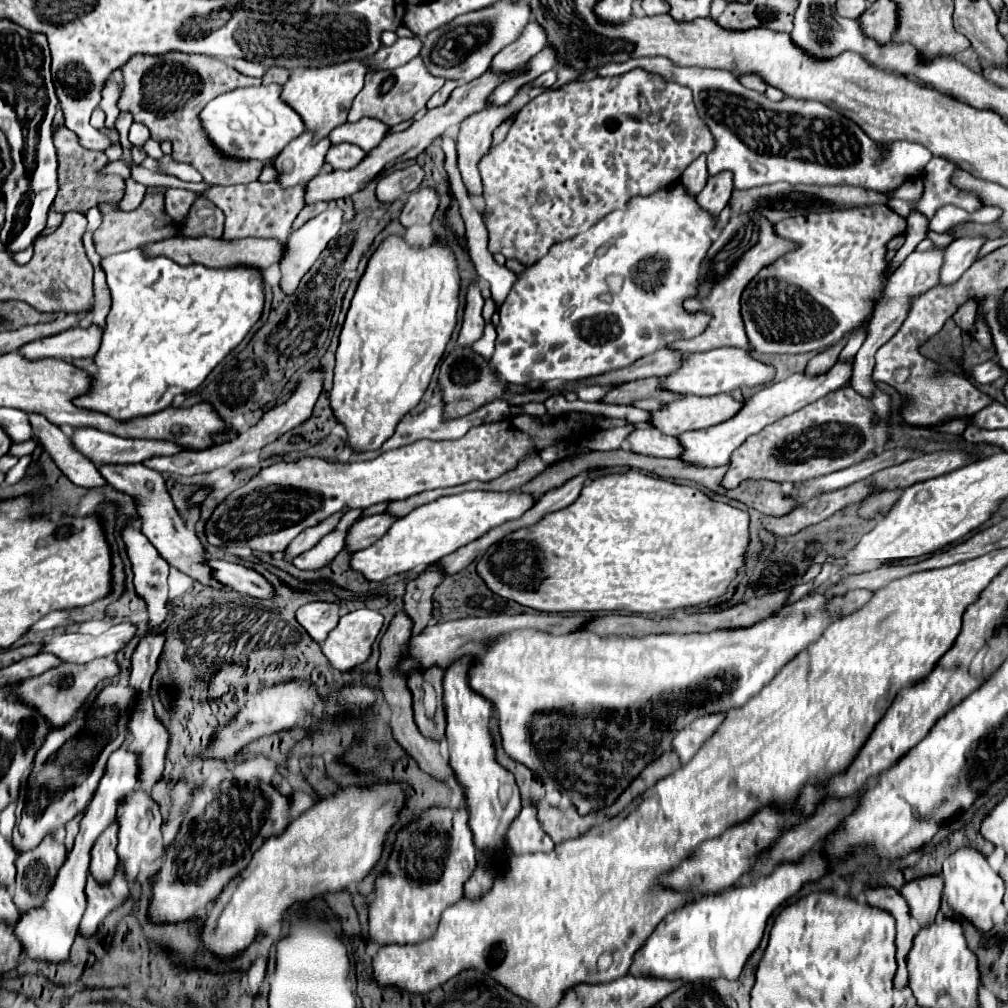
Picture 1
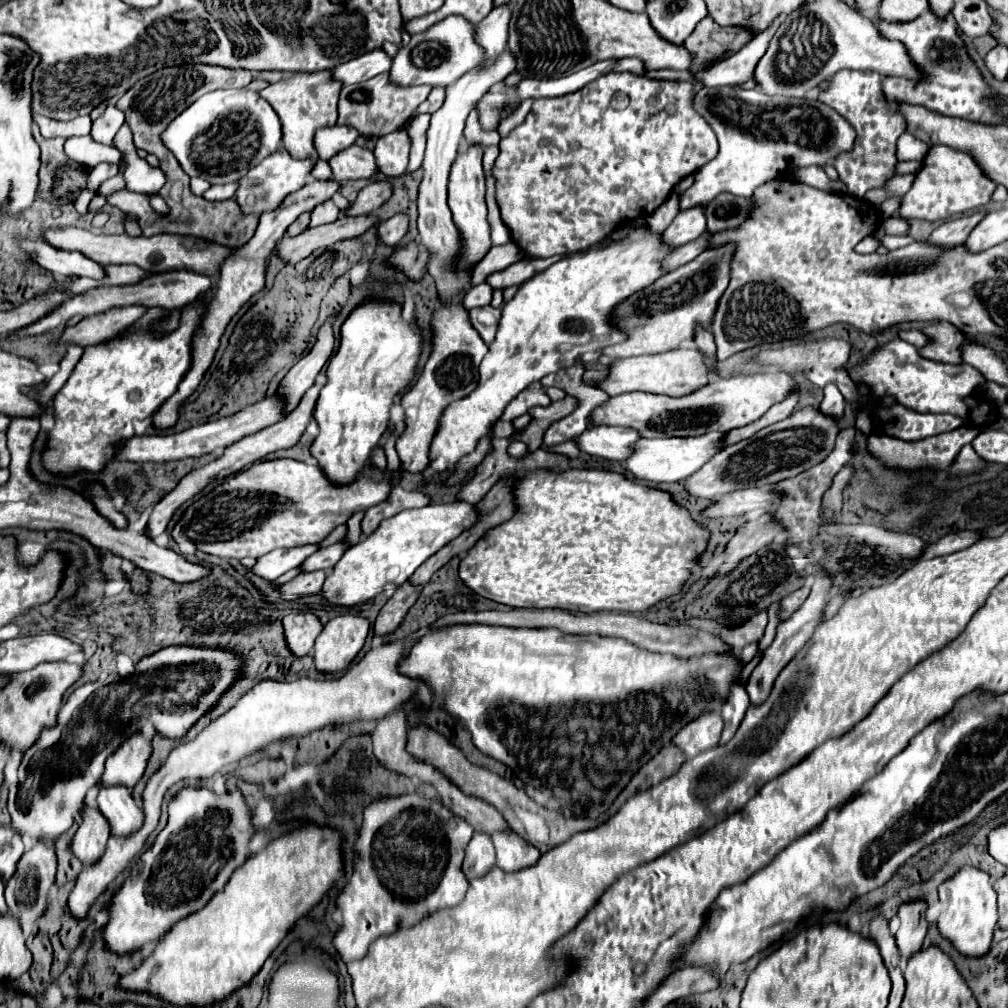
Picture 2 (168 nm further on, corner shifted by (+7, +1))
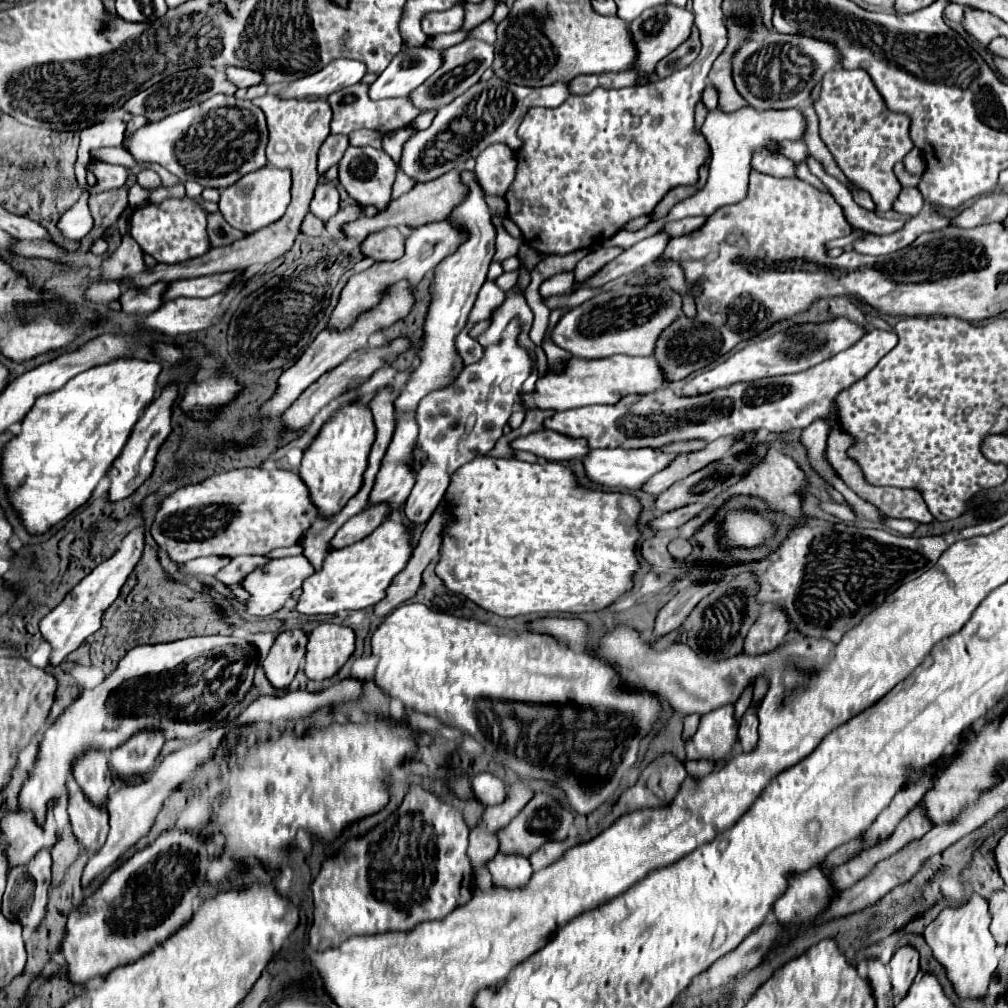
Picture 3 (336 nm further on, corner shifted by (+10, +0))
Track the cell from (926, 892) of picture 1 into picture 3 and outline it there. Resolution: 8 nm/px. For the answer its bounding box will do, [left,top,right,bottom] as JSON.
[888,945,920,997]

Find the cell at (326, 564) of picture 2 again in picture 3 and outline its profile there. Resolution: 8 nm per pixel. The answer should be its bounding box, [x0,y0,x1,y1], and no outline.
[244,555,314,617]

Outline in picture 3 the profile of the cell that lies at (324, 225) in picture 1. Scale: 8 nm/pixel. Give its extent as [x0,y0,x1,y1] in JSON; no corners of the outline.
[310,183,340,221]

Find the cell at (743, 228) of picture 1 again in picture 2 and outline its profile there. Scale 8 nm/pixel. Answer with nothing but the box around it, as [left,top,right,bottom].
[601,246,733,360]

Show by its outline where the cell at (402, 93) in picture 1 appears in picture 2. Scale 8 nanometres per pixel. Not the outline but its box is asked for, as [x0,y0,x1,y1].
[339,72,431,136]

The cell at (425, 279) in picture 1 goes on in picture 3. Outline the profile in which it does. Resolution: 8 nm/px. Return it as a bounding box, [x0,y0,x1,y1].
[300,399,376,515]

